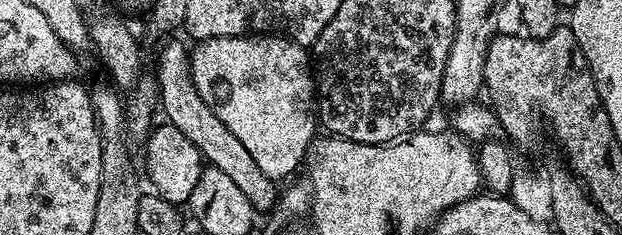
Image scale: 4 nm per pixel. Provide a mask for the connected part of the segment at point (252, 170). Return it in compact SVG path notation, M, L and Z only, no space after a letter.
M171 40L160 50L157 87L158 103L161 110L163 106L163 112L167 115L164 116L166 123L177 126L177 130L181 130L181 134L185 134L185 138L189 138L189 142L197 146L197 150L210 167L225 170L226 176L245 193L245 198L249 198L256 213L270 213L275 201L279 199L280 189L276 181L270 180L261 170L261 166L257 166L253 154L245 150L242 142L230 132L229 126L225 126L225 122L221 122L221 118L217 118L217 114L213 114L213 110L205 106L201 94L197 94L191 81L188 45L183 45L179 40Z

